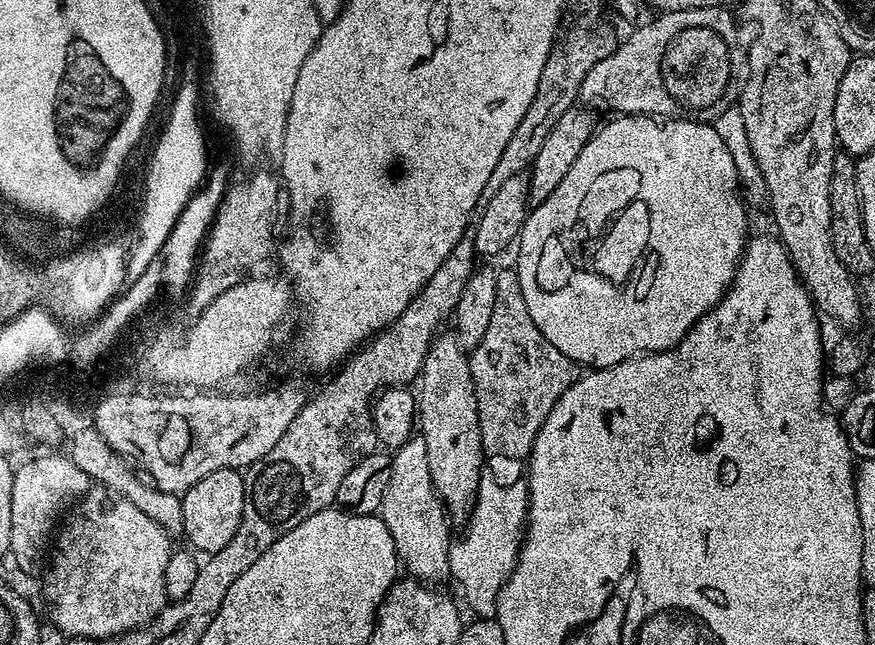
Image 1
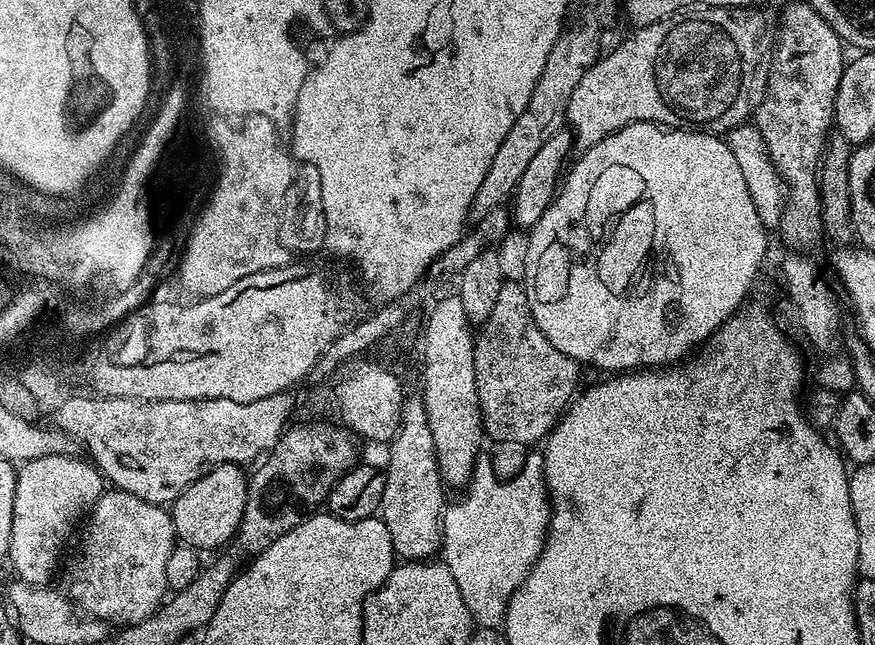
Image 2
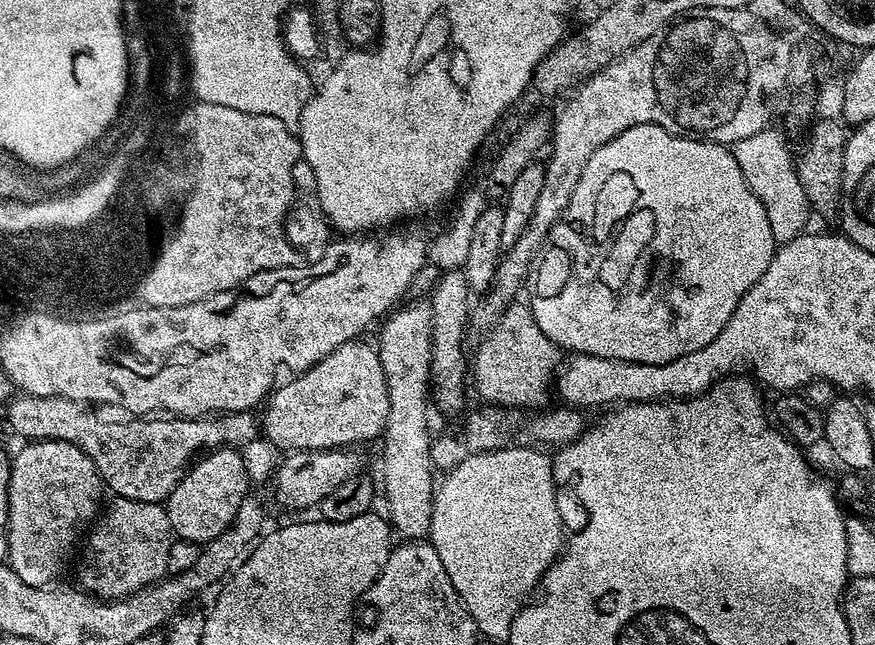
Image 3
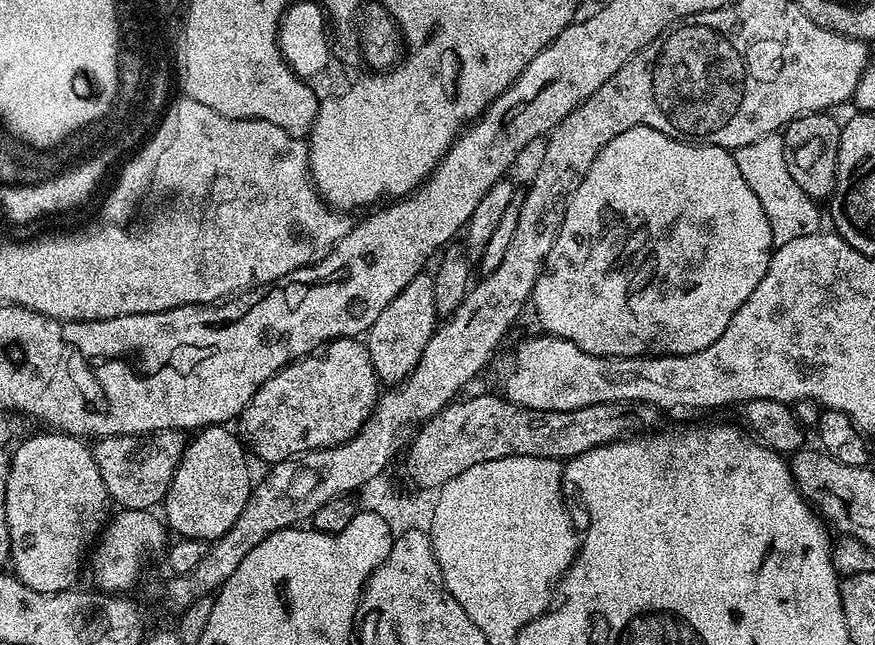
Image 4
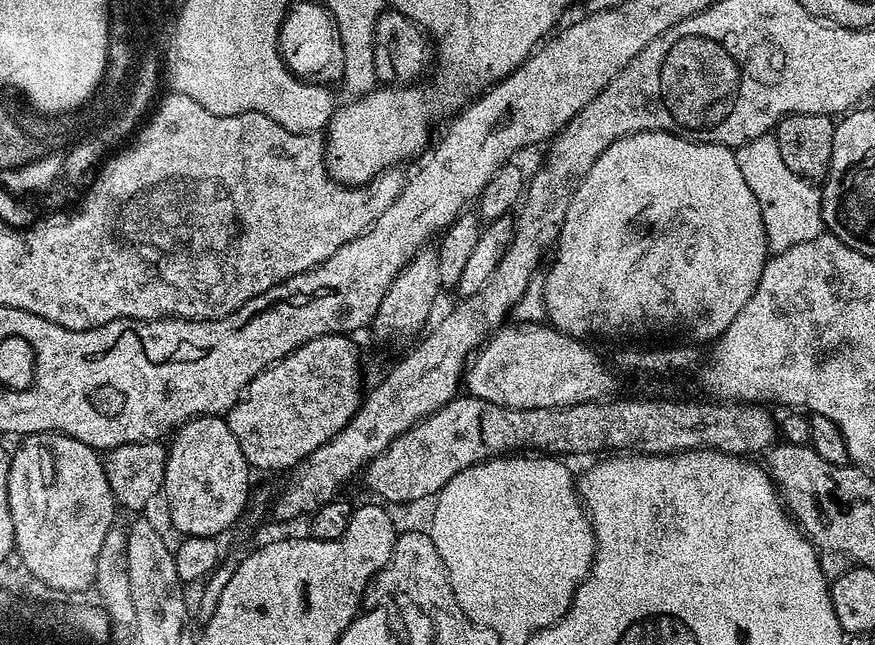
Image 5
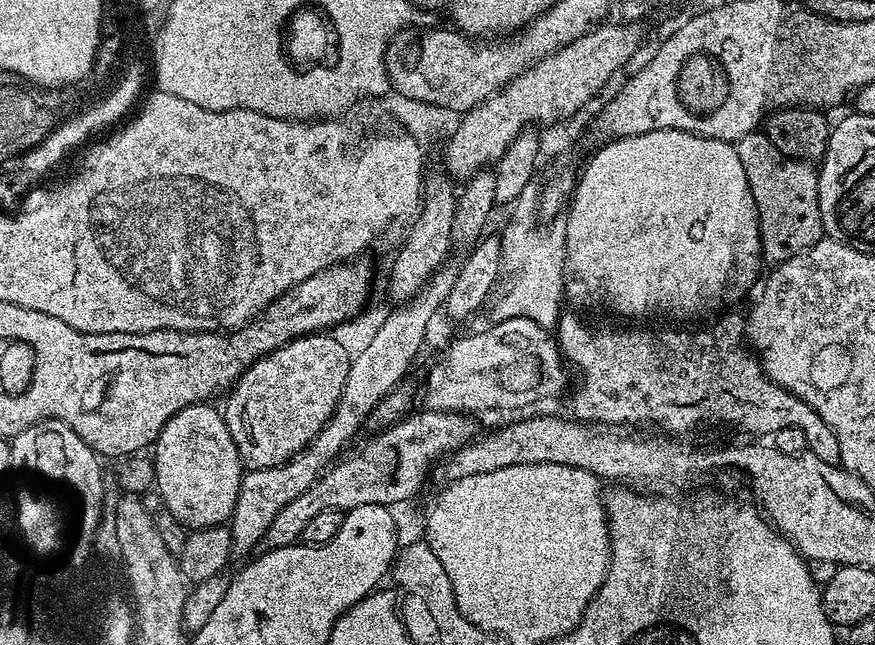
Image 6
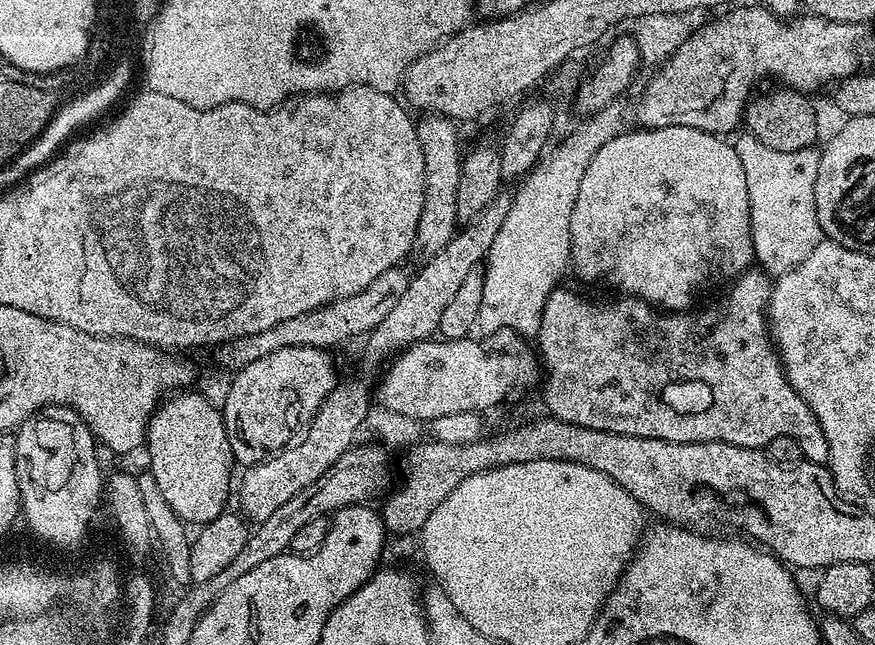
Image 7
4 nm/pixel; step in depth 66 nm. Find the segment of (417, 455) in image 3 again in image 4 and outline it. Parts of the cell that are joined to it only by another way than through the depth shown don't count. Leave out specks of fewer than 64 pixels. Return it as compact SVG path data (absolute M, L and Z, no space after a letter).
M421 274L414 277L402 290L366 333L368 353L377 377L385 385L399 386L412 375L416 363L422 358L422 350L426 350L426 342L430 342L433 332L438 327L436 295L432 276Z

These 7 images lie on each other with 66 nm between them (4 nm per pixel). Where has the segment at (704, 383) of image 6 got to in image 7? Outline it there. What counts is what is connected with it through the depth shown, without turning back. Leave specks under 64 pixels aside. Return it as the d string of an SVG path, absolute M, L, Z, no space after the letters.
M749 270L736 277L727 285L728 293L720 296L709 308L697 307L695 310L666 312L657 310L637 296L617 295L617 300L587 300L565 286L557 286L546 300L542 312L542 322L534 337L538 345L538 355L542 365L544 404L548 407L547 415L554 420L561 420L574 426L590 430L606 430L614 434L630 434L638 438L658 438L666 442L726 442L743 448L764 449L773 438L794 438L800 447L800 455L807 463L828 463L828 443L818 422L818 418L806 406L806 402L788 384L784 367L780 364L780 355L772 343L770 329L765 313L768 311L768 299L772 297L773 281L763 270Z

